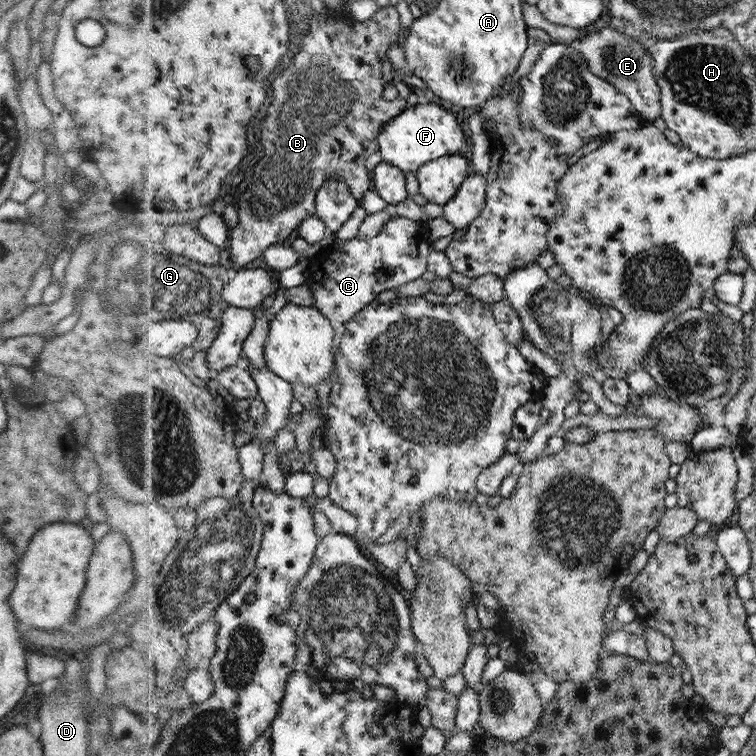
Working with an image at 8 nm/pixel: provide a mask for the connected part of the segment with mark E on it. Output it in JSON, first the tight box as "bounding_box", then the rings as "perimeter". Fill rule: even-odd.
{"bounding_box":[568,25,661,122],"perimeter":[[[611,25],[587,34],[585,37],[568,42],[569,48],[576,48],[586,58],[590,71],[596,77],[614,85],[616,90],[630,98],[639,114],[648,122],[661,117],[661,91],[653,74],[653,59],[638,39],[622,33]]]}

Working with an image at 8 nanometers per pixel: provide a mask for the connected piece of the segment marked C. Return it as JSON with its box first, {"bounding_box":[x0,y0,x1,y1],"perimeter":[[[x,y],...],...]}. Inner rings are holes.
{"bounding_box":[316,217,430,325],"perimeter":[[[392,217],[392,221],[386,224],[384,231],[370,240],[360,238],[342,242],[342,246],[334,251],[330,262],[326,264],[326,274],[320,284],[316,284],[316,304],[329,319],[338,320],[345,325],[356,318],[368,305],[374,303],[384,290],[392,290],[396,286],[418,281],[418,278],[426,272],[426,260],[430,258],[430,242],[428,236],[422,236],[420,222],[408,219],[408,217]]]}

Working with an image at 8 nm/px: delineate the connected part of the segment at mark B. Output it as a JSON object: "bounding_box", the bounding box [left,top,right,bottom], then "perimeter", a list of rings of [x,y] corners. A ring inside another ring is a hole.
{"bounding_box":[227,7,410,272],"perimeter":[[[384,7],[378,11],[378,14],[369,21],[358,21],[349,12],[334,12],[334,10],[321,10],[317,12],[317,15],[310,21],[310,32],[304,36],[302,43],[302,50],[294,57],[293,64],[289,70],[284,71],[273,82],[274,90],[274,102],[269,107],[269,114],[266,121],[260,126],[262,132],[261,142],[266,148],[266,156],[263,156],[258,164],[255,166],[255,173],[253,181],[243,194],[239,204],[239,223],[232,229],[231,232],[231,248],[230,254],[227,259],[231,261],[231,269],[233,272],[242,271],[256,262],[258,258],[265,256],[265,251],[272,245],[279,243],[289,243],[291,239],[296,235],[297,230],[310,218],[317,214],[316,201],[319,199],[319,193],[322,188],[327,184],[330,178],[342,178],[346,180],[347,184],[351,186],[352,193],[356,198],[363,201],[368,192],[375,189],[375,182],[373,172],[368,170],[366,162],[372,154],[376,154],[378,150],[381,150],[379,136],[384,131],[384,128],[396,117],[399,116],[406,109],[406,102],[402,98],[396,98],[396,100],[385,100],[384,92],[386,92],[387,85],[392,82],[392,62],[388,60],[388,50],[392,48],[392,42],[398,42],[400,47],[404,46],[404,40],[408,37],[410,28],[402,27],[400,24],[399,12],[397,7]]]}

